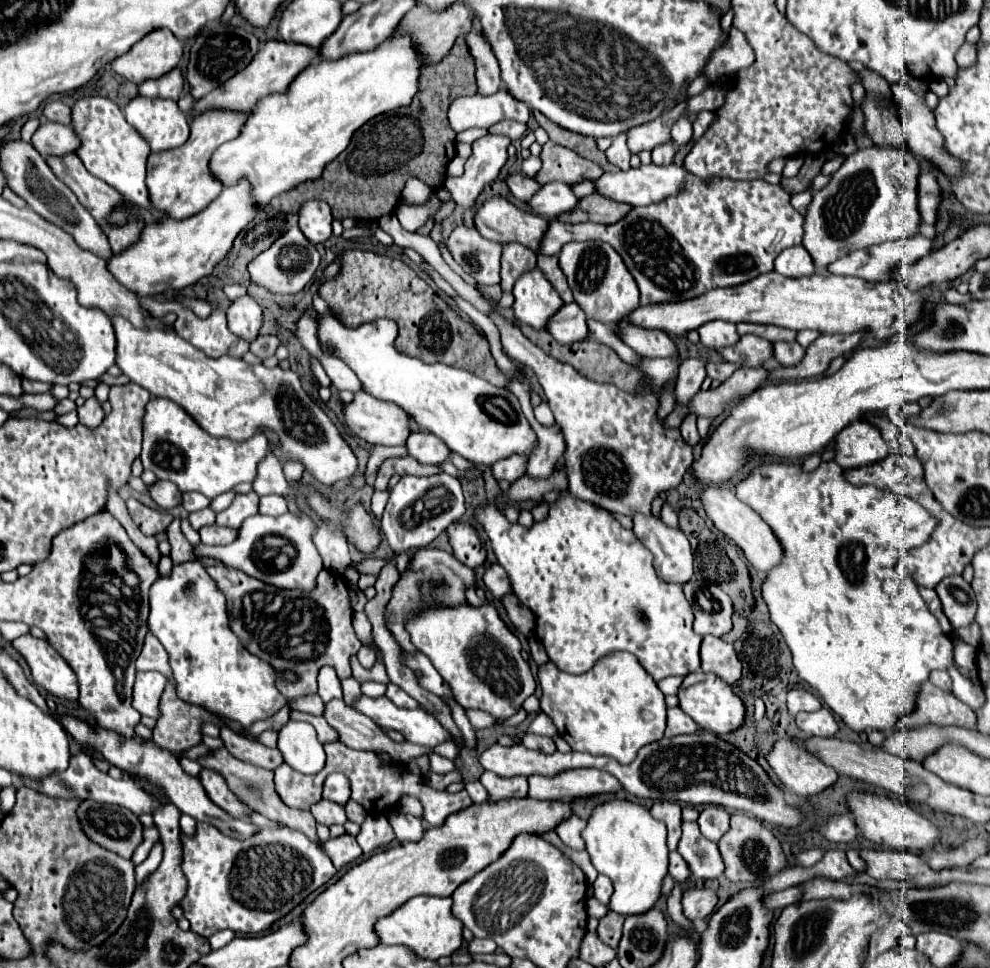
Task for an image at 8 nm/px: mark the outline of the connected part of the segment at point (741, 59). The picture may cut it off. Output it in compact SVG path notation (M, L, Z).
M732 27L728 41L720 49L712 51L702 75L706 75L710 83L718 83L722 79L732 77L732 73L736 73L738 69L750 67L752 63L754 63L752 47L746 43L746 37Z

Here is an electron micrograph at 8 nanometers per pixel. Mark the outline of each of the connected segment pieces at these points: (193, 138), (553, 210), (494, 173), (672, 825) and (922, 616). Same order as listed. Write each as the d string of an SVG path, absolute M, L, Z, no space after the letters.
M206 109L192 117L190 139L176 149L160 151L150 155L148 169L148 189L150 201L156 209L166 209L172 219L186 219L202 211L210 201L214 201L222 193L222 183L210 171L212 153L226 141L232 141L240 135L250 113L232 113L228 109Z
M566 183L542 185L542 189L528 201L528 205L542 217L558 217L570 213L578 205L578 197L572 193L572 187Z
M486 135L486 137L482 137L482 139L478 139L478 141L472 143L472 155L466 161L464 175L462 177L448 177L446 179L446 187L450 189L452 199L458 205L472 207L474 201L476 201L476 197L480 195L480 191L500 175L502 167L508 161L508 145L510 145L510 139L502 137L502 135Z
M668 801L654 803L650 813L652 813L654 819L666 823L666 827L668 827L668 849L676 851L678 841L680 841L680 825L682 825L680 805L678 803L668 803Z
M768 461L768 463L760 463L758 467L752 469L752 473L742 479L740 483L736 483L734 487L736 497L740 501L744 501L746 505L750 505L774 531L774 535L778 537L782 549L784 549L784 557L782 561L770 569L766 573L766 579L762 583L762 597L768 605L770 611L770 621L780 629L786 645L792 651L792 659L794 659L794 669L798 673L800 679L804 679L812 689L816 689L820 693L820 697L824 699L824 703L842 717L842 721L852 729L852 731L872 731L872 729L880 729L880 731L894 731L894 725L898 723L898 717L902 717L902 713L910 713L910 709L914 709L914 701L916 701L916 693L918 693L918 685L922 681L928 679L932 669L948 669L954 663L954 647L948 635L942 633L936 617L926 609L924 599L918 593L918 585L912 581L912 577L908 575L900 575L896 571L898 559L908 553L914 547L920 547L922 543L926 543L930 539L930 535L934 533L938 519L926 511L922 505L918 505L916 501L908 499L908 497L898 497L894 493L886 493L880 491L872 485L852 485L850 481L846 481L844 477L844 469L834 463L822 463L818 469L814 471L804 471L800 465L796 463L788 463L788 461Z

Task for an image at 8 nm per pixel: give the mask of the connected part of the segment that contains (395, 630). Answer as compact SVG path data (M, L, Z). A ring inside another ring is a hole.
M420 549L414 553L414 559L406 573L402 573L398 585L392 589L392 597L386 605L386 627L392 633L392 637L402 645L406 651L414 651L414 645L410 645L410 639L406 637L402 617L410 613L410 609L418 609L418 605L458 605L458 601L466 601L464 589L468 585L476 585L476 575L470 567L462 565L458 559L452 557L452 553L440 551L440 549Z

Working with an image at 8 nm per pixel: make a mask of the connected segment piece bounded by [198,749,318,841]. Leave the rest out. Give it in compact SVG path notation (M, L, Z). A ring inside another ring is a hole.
M212 749L208 755L200 757L198 763L200 763L202 767L206 767L206 769L214 769L216 773L222 773L222 777L224 777L226 783L228 783L228 787L230 787L234 793L238 793L238 797L242 797L242 801L246 801L248 805L254 805L254 809L256 809L260 815L264 815L264 817L268 817L268 819L272 819L272 821L278 821L278 823L282 823L282 825L286 825L286 827L290 827L290 829L298 829L298 831L302 831L306 837L318 841L318 837L316 837L316 821L314 821L312 813L310 813L310 811L290 809L288 805L282 803L282 799L278 797L278 793L276 793L276 789L274 789L274 773L272 773L272 771L258 769L258 767L254 767L254 765L250 765L250 763L242 763L242 761L230 757L230 753L226 753L226 749Z

